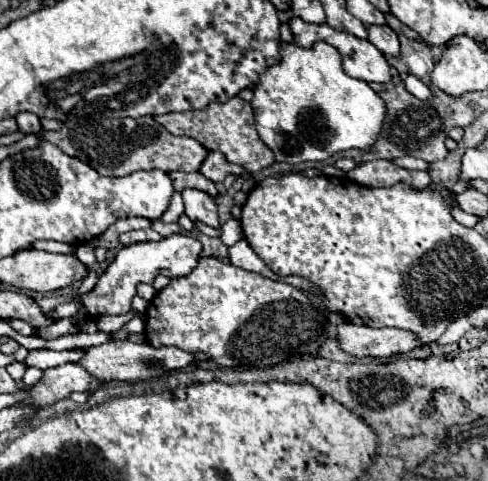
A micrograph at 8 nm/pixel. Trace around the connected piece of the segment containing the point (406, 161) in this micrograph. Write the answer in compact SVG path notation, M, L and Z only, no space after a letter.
M403 156L403 158L395 158L391 160L395 166L401 166L401 168L407 168L407 170L415 170L415 168L423 168L423 170L429 170L429 164L423 162L423 160L415 160L411 156Z

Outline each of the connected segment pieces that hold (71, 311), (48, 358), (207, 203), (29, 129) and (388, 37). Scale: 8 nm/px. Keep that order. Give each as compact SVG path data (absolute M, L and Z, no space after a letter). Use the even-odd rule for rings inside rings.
M71 300L71 302L59 304L59 306L57 306L57 310L55 310L53 314L47 314L47 316L51 316L51 318L71 318L71 316L75 316L75 314L77 314L77 310L79 310L79 302Z
M31 350L25 364L35 366L41 370L61 366L67 362L79 362L83 356L81 350L65 350L65 352L55 352L55 350Z
M187 188L181 194L183 194L183 202L185 202L185 214L193 222L201 220L207 226L221 228L219 216L217 216L217 204L209 194L205 194L201 190L193 190L193 188Z
M21 112L17 118L17 124L19 124L19 130L23 134L37 134L41 130L41 120L35 116L35 114L29 114L29 112Z
M375 26L375 28L367 28L369 30L369 42L379 48L379 52L383 52L385 56L399 56L399 36L387 26Z

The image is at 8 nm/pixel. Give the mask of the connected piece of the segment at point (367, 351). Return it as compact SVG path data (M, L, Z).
M337 324L335 338L339 348L357 358L375 356L375 358L389 358L395 354L405 354L419 344L413 332L403 332L399 328L369 328L369 326L355 326L355 324Z

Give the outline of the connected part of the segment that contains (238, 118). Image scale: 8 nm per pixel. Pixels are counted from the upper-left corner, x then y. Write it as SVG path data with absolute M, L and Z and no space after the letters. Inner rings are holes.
M239 96L231 98L227 104L211 104L211 108L205 110L171 112L163 116L155 116L155 120L159 120L175 136L191 136L199 140L207 150L223 152L229 162L243 166L247 172L259 172L261 168L271 166L275 162L271 150L257 136L253 108L249 106L249 102L241 100Z

